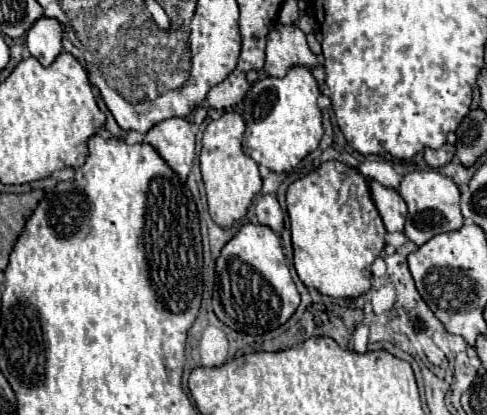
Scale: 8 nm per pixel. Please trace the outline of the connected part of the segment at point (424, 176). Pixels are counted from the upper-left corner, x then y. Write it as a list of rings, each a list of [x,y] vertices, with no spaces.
[[[436,170],[408,172],[402,178],[400,186],[398,186],[398,194],[404,198],[404,202],[408,206],[404,234],[416,246],[428,242],[436,234],[458,230],[462,226],[462,222],[464,222],[464,218],[460,214],[460,206],[458,206],[458,200],[460,200],[458,186],[448,176],[444,176],[444,174],[436,172]]]

